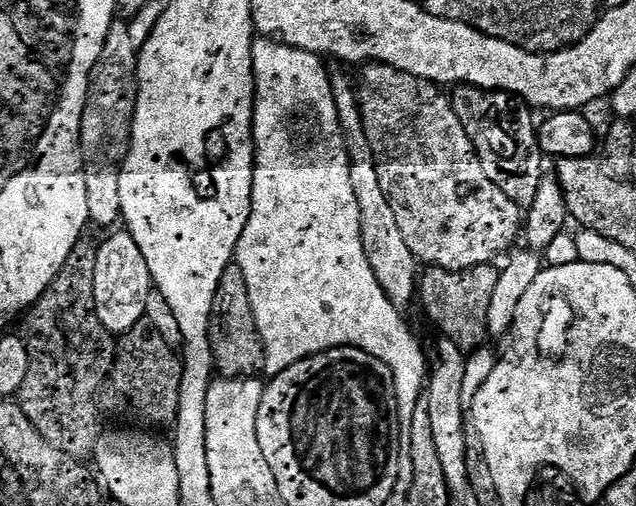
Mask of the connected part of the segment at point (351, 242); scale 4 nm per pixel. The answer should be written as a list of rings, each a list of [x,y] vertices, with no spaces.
[[[255,37],[252,48],[252,64],[254,65],[254,179],[252,180],[252,208],[250,219],[240,236],[236,265],[244,272],[244,281],[248,284],[248,300],[252,300],[252,316],[256,316],[256,328],[260,332],[262,351],[266,353],[264,370],[273,376],[284,372],[292,364],[304,358],[310,358],[325,350],[337,346],[354,346],[357,350],[368,352],[368,356],[376,356],[388,368],[394,377],[394,387],[398,397],[398,425],[408,428],[412,424],[412,412],[416,412],[416,404],[423,401],[424,383],[428,378],[428,358],[422,355],[422,346],[414,339],[408,323],[402,320],[403,314],[395,307],[380,288],[380,282],[372,272],[372,264],[368,264],[368,256],[364,256],[364,244],[360,236],[360,208],[356,205],[356,194],[352,192],[350,183],[350,157],[346,151],[346,138],[340,128],[336,100],[332,96],[330,74],[322,67],[323,59],[319,55],[301,50],[296,46],[286,46],[273,38]]]

